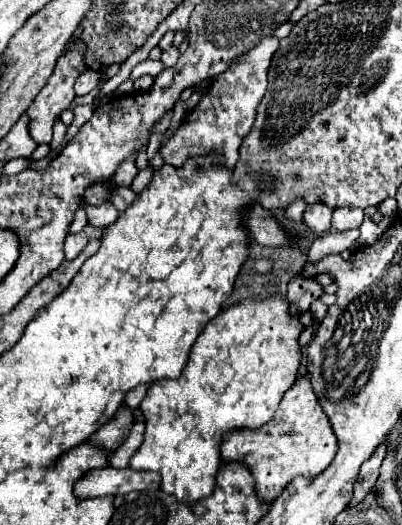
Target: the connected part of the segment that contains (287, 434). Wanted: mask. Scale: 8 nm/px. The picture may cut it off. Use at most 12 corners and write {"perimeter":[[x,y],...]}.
{"perimeter":[[307,377],[275,419],[231,431],[223,463],[247,465],[263,503],[333,461],[337,439]]}

